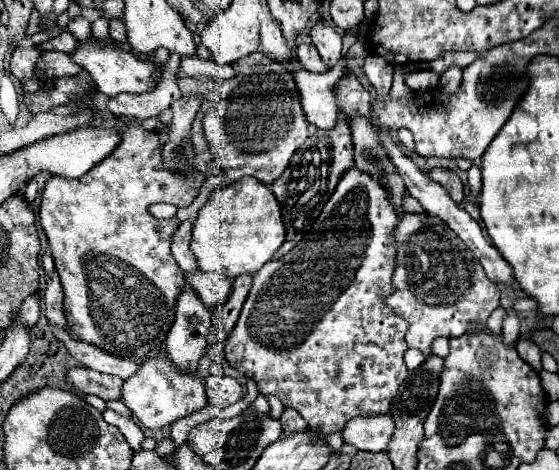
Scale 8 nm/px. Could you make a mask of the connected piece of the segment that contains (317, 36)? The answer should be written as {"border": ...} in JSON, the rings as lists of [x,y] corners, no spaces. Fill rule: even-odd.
{"border":[[[316,23],[310,35],[322,61],[326,63],[328,69],[332,69],[342,57],[342,37],[332,29],[332,25],[324,25],[324,23]]]}

